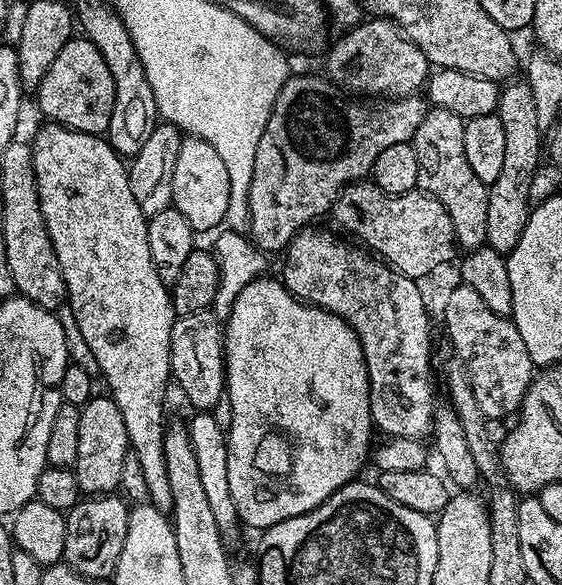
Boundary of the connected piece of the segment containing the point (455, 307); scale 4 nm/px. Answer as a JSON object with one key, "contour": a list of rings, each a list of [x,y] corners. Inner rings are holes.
{"contour":[[[455,285],[446,297],[446,310],[442,313],[450,345],[454,348],[453,356],[466,368],[480,411],[484,411],[486,417],[509,418],[509,413],[517,414],[522,408],[524,395],[536,376],[535,363],[510,317],[492,311],[472,287]]]}

